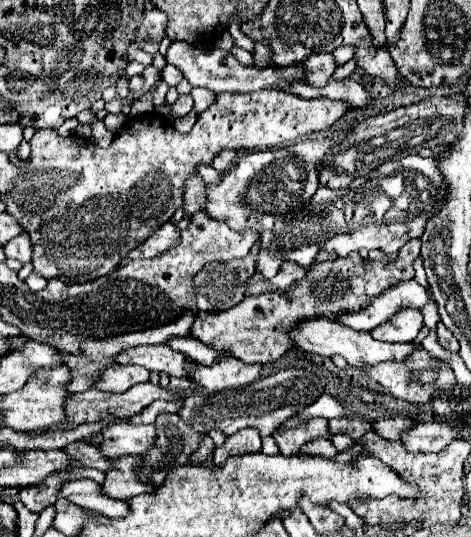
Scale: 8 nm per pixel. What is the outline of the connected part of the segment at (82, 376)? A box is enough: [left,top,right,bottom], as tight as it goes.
[61,312,193,392]

